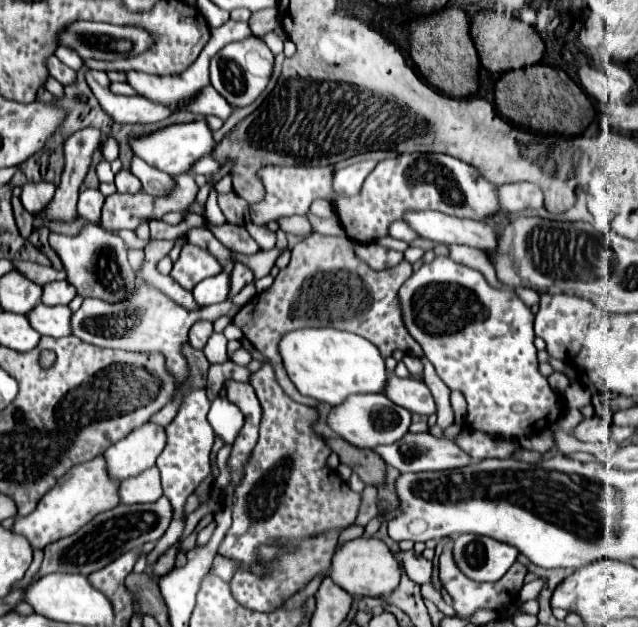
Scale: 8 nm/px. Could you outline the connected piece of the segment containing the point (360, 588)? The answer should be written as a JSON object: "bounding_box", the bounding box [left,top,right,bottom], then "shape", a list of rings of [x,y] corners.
{"bounding_box":[331,538,399,596],"shape":[[[355,538],[349,542],[343,542],[333,558],[331,558],[331,580],[337,582],[343,590],[347,590],[353,596],[385,596],[391,594],[399,586],[399,562],[391,554],[391,550],[377,538]]]}

